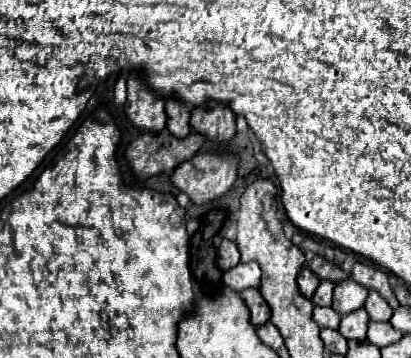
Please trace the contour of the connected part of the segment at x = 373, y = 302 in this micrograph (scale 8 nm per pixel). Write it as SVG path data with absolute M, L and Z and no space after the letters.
M370 290L370 294L368 294L366 304L364 304L364 310L368 312L370 320L378 320L378 322L388 322L390 316L392 316L392 308L374 290Z

